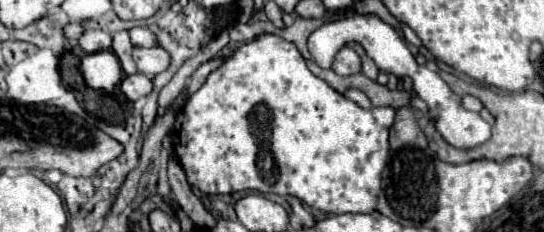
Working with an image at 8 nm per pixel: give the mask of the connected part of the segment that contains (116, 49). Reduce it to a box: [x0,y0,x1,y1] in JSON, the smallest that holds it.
[113,31,137,75]

